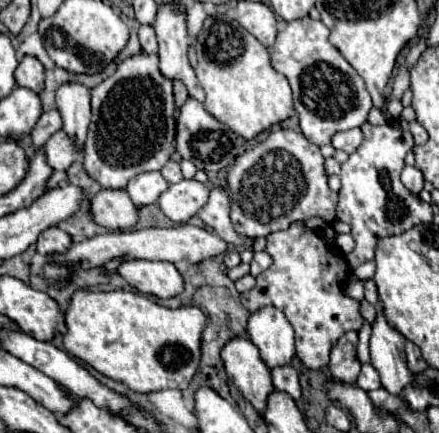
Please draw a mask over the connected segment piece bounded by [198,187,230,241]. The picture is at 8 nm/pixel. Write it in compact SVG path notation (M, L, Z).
M214 187L210 191L208 203L198 211L198 217L204 221L208 229L212 229L220 239L228 241L228 215L224 215L224 207L230 207L230 197L222 187Z

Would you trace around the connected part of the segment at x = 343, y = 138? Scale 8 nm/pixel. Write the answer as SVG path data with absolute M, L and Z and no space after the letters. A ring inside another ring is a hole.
M360 129L342 131L342 133L336 133L332 137L332 147L334 149L342 149L346 153L354 153L360 143L362 143L362 131Z

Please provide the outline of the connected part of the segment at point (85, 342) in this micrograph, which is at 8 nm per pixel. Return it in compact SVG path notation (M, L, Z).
M114 290L108 292L76 291L70 309L66 311L64 349L76 359L94 367L98 373L128 385L138 393L152 393L162 389L188 389L196 369L200 367L200 333L204 329L204 313L190 305L168 309L138 291Z

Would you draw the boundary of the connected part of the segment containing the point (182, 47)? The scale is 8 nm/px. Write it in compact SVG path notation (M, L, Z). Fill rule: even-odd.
M164 5L158 9L158 15L156 15L156 23L154 23L154 31L156 31L156 37L158 37L158 57L160 57L160 73L164 77L168 77L170 81L182 81L190 93L190 97L198 99L200 103L204 103L204 89L202 85L198 83L196 79L196 73L194 69L190 67L188 63L188 45L190 45L190 37L186 33L186 13L178 7L178 5Z

